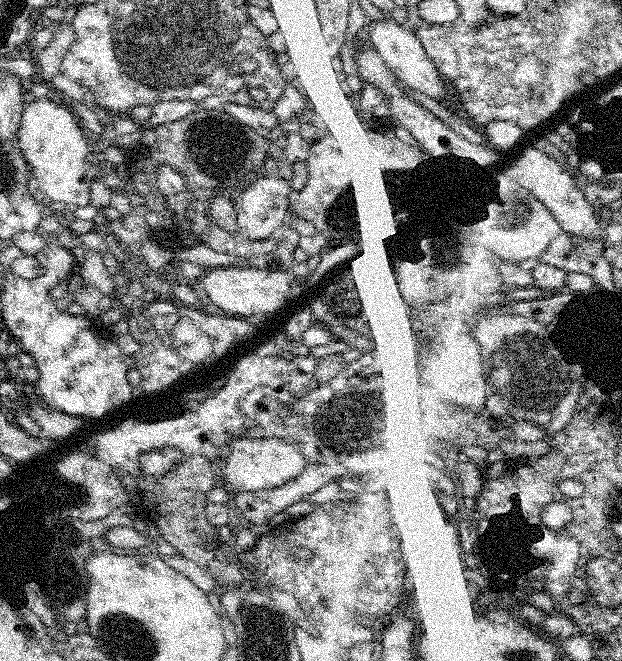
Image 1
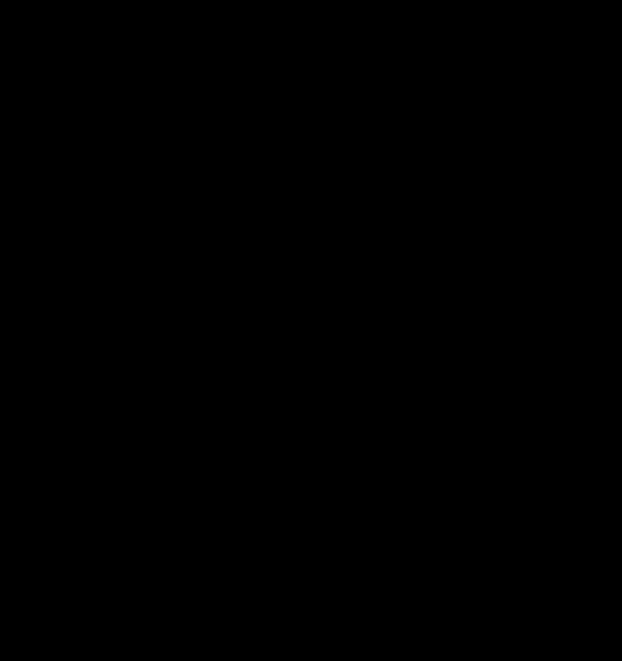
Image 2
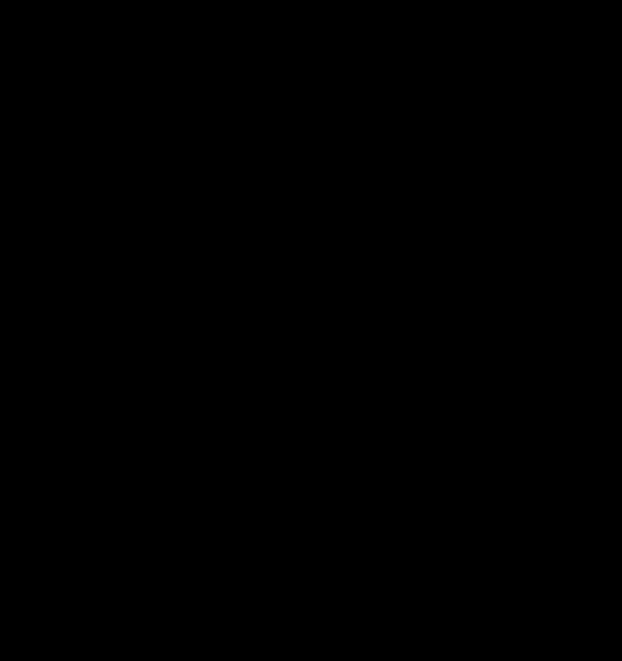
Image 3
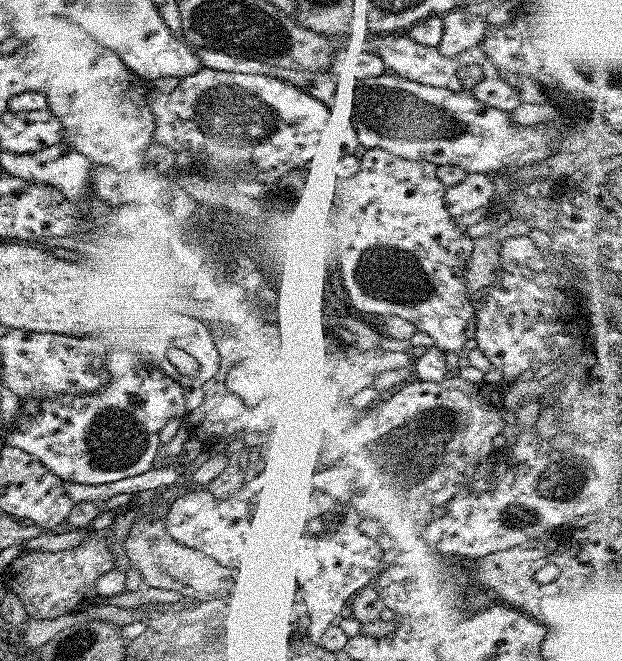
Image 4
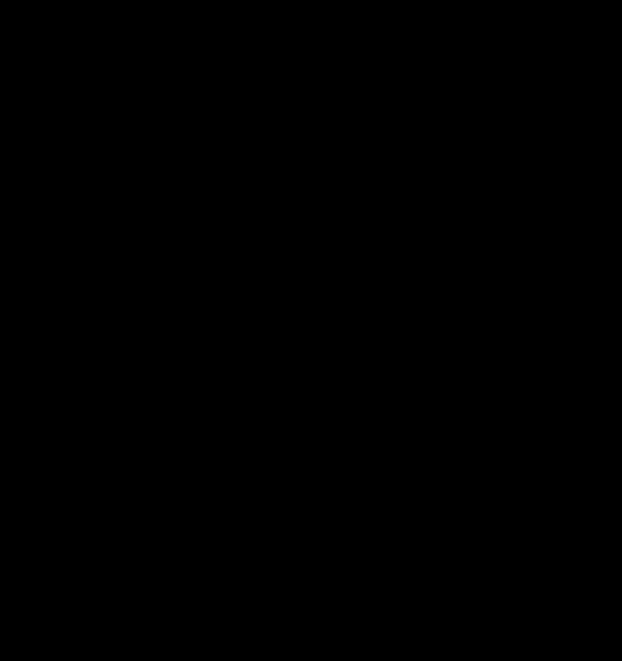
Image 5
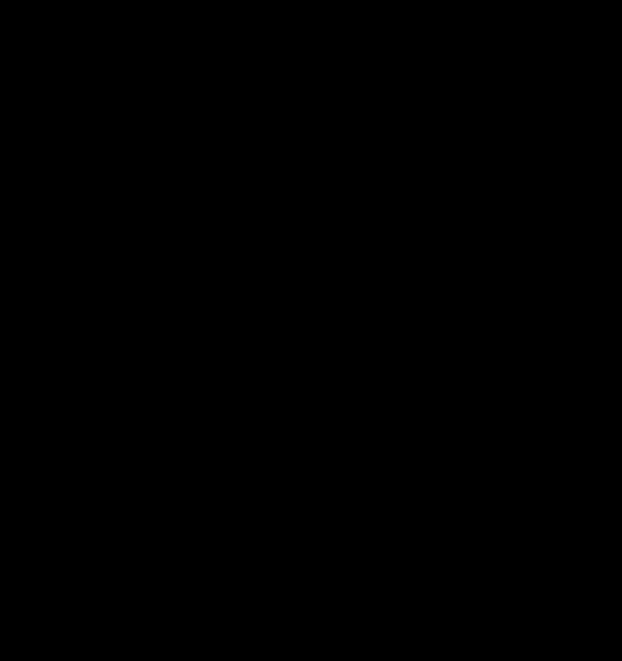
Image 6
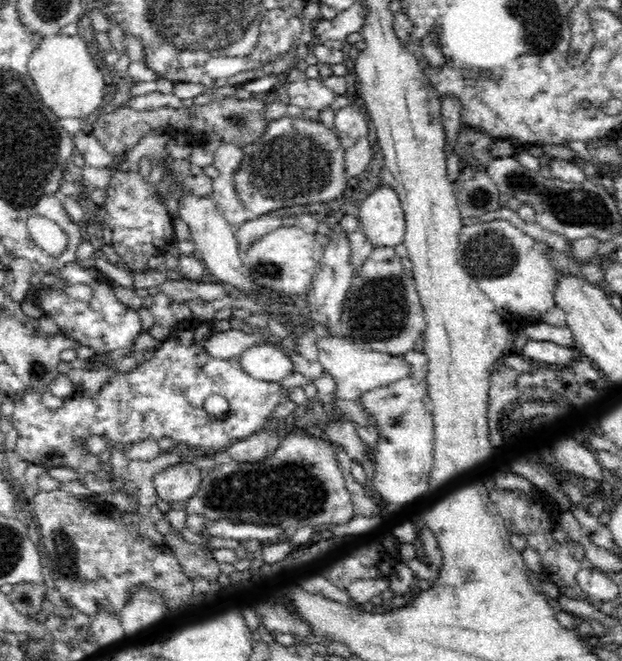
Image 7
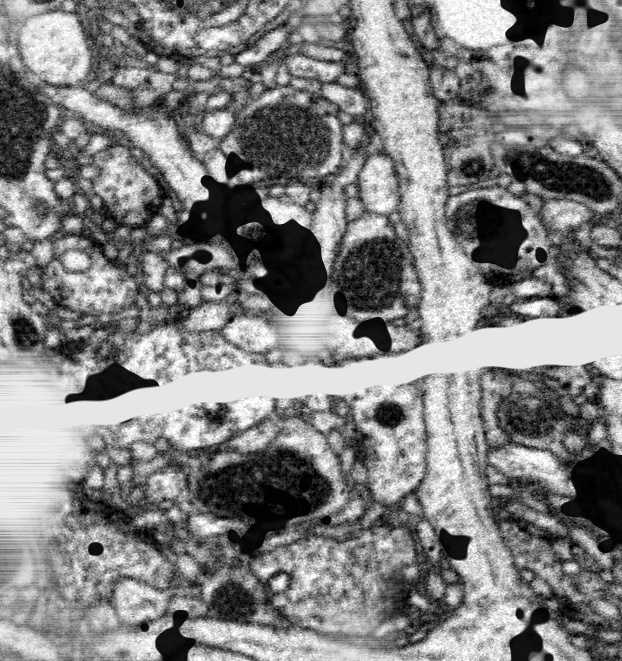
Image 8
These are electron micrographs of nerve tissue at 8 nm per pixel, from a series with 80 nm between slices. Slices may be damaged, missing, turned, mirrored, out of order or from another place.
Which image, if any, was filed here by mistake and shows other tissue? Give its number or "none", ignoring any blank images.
4

